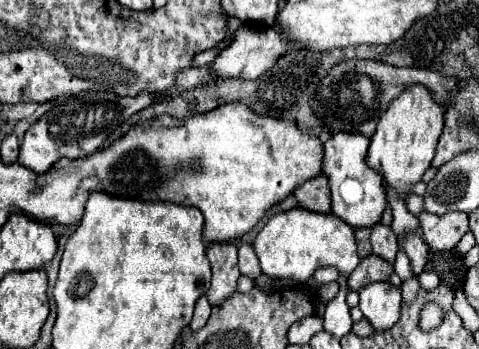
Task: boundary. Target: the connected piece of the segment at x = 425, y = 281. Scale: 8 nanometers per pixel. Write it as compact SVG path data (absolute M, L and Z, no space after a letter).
M422 272L420 276L418 276L418 282L420 282L420 286L424 288L424 290L436 290L438 288L438 284L440 284L440 278L438 278L438 274L436 272Z

